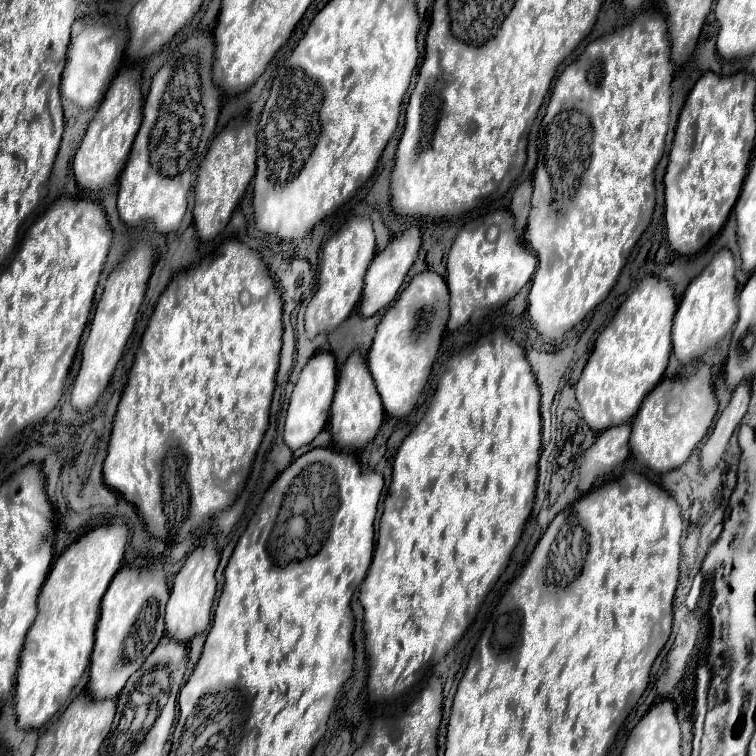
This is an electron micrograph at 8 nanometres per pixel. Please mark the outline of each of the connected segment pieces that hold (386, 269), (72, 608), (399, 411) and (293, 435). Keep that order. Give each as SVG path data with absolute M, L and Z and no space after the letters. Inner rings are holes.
M416 228L412 230L406 230L402 232L400 236L394 236L390 240L390 244L386 246L386 250L382 250L380 254L374 256L366 276L364 276L364 292L362 292L362 302L360 302L360 312L362 316L370 318L374 316L376 312L384 310L386 306L390 306L390 302L396 298L402 282L404 282L404 276L408 274L410 266L414 264L416 256L418 256L418 250L420 250L420 232Z
M106 524L90 530L78 542L70 544L62 556L54 562L42 590L38 596L38 616L26 634L26 642L20 654L20 666L16 672L16 720L24 730L40 728L48 722L70 698L70 692L78 684L80 676L90 664L90 654L94 648L94 628L98 622L100 600L118 572L124 550L128 542L128 528L124 524Z
M426 270L414 276L408 288L402 290L398 300L384 312L376 328L372 348L368 352L368 368L382 396L386 414L394 418L404 418L416 408L416 402L432 372L432 364L438 356L440 340L450 316L448 302L450 302L450 292L444 278L436 272ZM418 314L422 314L424 320L420 342L414 336L414 330L418 326Z
M318 352L316 356L312 356L308 360L304 370L300 372L300 378L298 378L294 392L292 392L292 398L290 398L286 426L284 426L284 442L288 444L290 450L298 450L300 446L310 444L322 432L322 428L328 422L334 390L336 390L336 360L334 360L334 354Z

